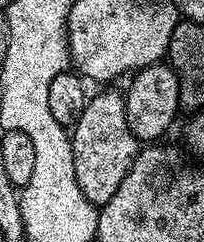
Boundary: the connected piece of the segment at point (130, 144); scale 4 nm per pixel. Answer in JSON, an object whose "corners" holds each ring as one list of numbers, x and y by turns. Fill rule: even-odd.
{"corners":[[103,88,100,94,92,93,88,97,85,104,85,112,81,112,81,120,77,120,77,124,70,131,71,135,71,151,73,152,73,168,77,172,77,184,81,184,81,192,85,192,85,196,89,201,95,205,96,208,109,204,109,199,117,193,117,188,121,188,121,180,125,180,125,176,129,172,129,168,133,164,133,160,139,155,141,149,141,143,138,138,133,136,133,132,129,128,129,120,127,119,127,100,122,93,119,94,115,90,105,90,109,88]]}

